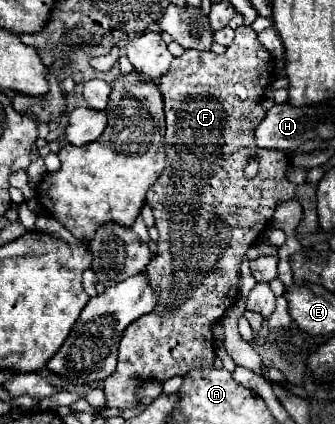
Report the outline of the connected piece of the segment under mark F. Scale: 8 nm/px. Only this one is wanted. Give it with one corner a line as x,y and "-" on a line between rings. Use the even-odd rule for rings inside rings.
240,26
236,28
234,42
224,54
184,50
182,56
172,60
170,70
158,78
166,112
166,168
146,194
146,204
152,208
160,232
158,254
146,266
146,274
152,288
160,294
160,302
150,314
132,322
126,328
126,334
122,334
116,372
104,380
106,406
110,408
136,408
134,390
150,378
164,382
172,376
184,376
188,370
210,368
214,364
216,354
210,326
214,320
222,318
238,298
238,278
244,254
270,222
276,204
296,196
296,184
286,178
290,166
288,154
262,150
254,142
254,126
266,116
262,98
274,82
272,74
274,60
270,52
262,46
258,34
250,26
-
252,154
260,158
260,172
248,180
244,178
244,164

